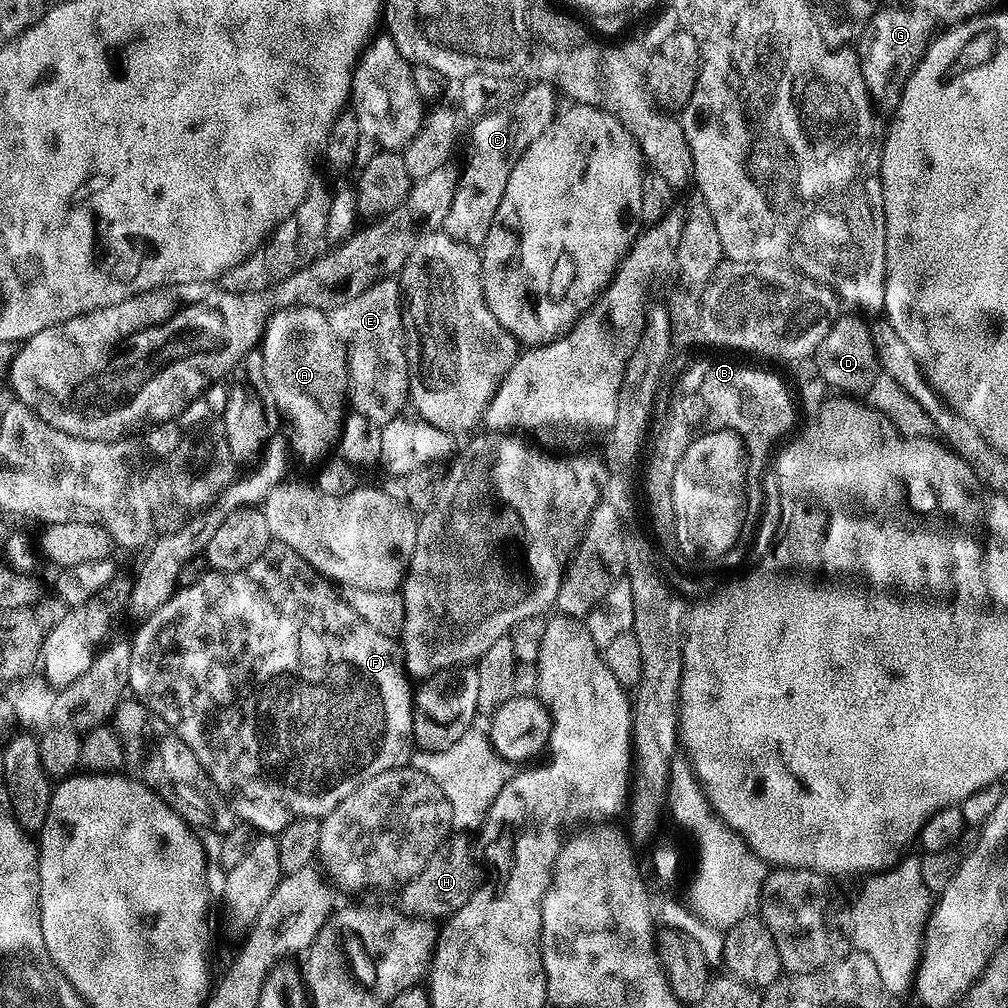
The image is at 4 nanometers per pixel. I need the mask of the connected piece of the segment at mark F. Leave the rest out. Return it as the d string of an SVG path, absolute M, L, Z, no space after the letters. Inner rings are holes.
M273 542L269 544L267 550L258 559L250 562L250 566L246 566L237 572L213 572L206 570L200 575L198 582L194 582L185 588L177 587L175 594L171 598L166 602L162 602L162 606L158 606L158 610L154 610L154 614L143 617L139 624L140 629L130 637L132 653L130 654L128 688L131 695L139 700L140 703L146 705L155 716L162 718L162 722L166 722L166 726L170 726L170 730L174 730L174 734L178 734L178 738L182 738L182 742L186 742L186 746L190 746L190 750L194 750L194 758L198 758L198 762L211 778L213 786L227 800L229 808L243 823L251 826L257 833L272 832L272 834L279 834L293 820L304 817L322 818L326 814L330 814L330 810L334 810L334 806L338 806L338 802L342 802L342 798L346 798L355 788L362 786L362 782L366 782L366 778L374 778L374 774L382 774L386 770L403 768L411 761L414 755L414 741L412 738L414 688L413 685L408 685L410 677L404 667L404 653L399 643L391 636L378 634L378 630L374 630L374 626L366 626L366 622L362 622L362 618L358 618L358 614L354 614L354 610L345 602L343 595L338 591L337 585L329 579L325 579L315 569L311 568L290 546Z

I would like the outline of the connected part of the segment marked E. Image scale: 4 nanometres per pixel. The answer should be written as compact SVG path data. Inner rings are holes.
M399 279L374 282L358 298L342 302L328 312L334 334L344 344L348 355L348 395L351 411L370 418L378 425L389 424L409 407L410 374L404 345L404 302Z

